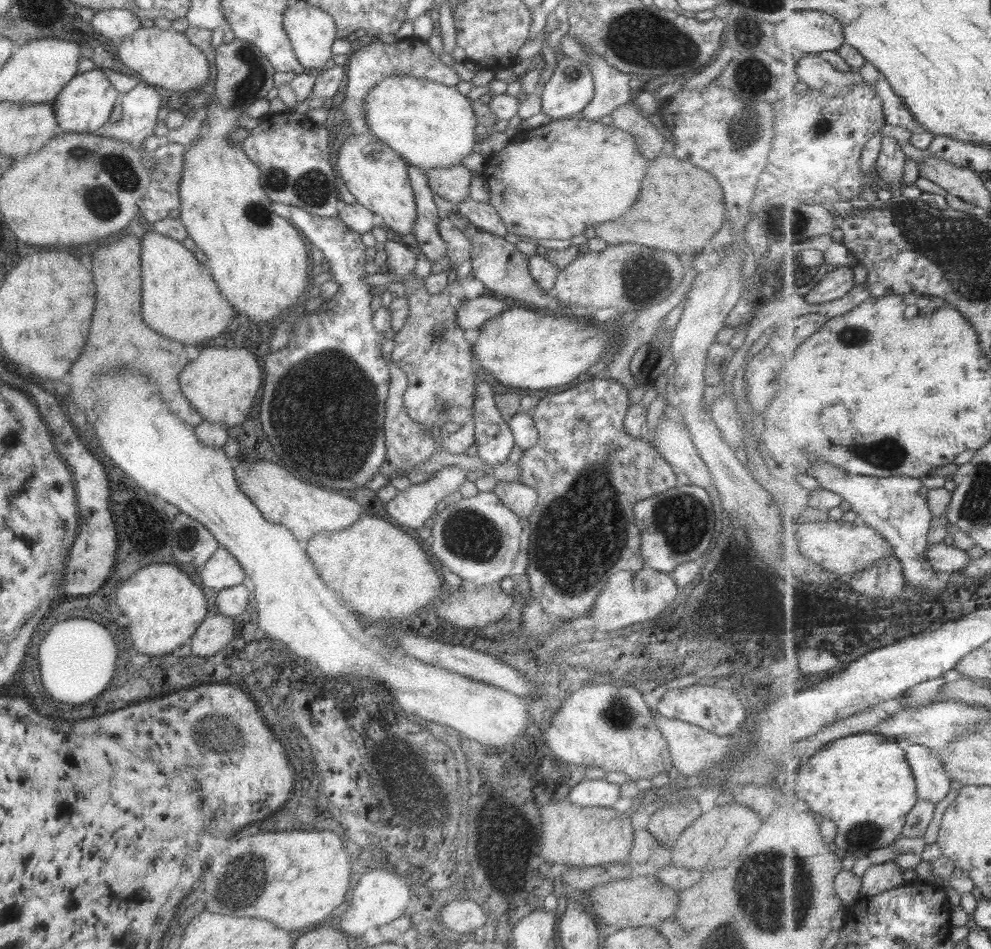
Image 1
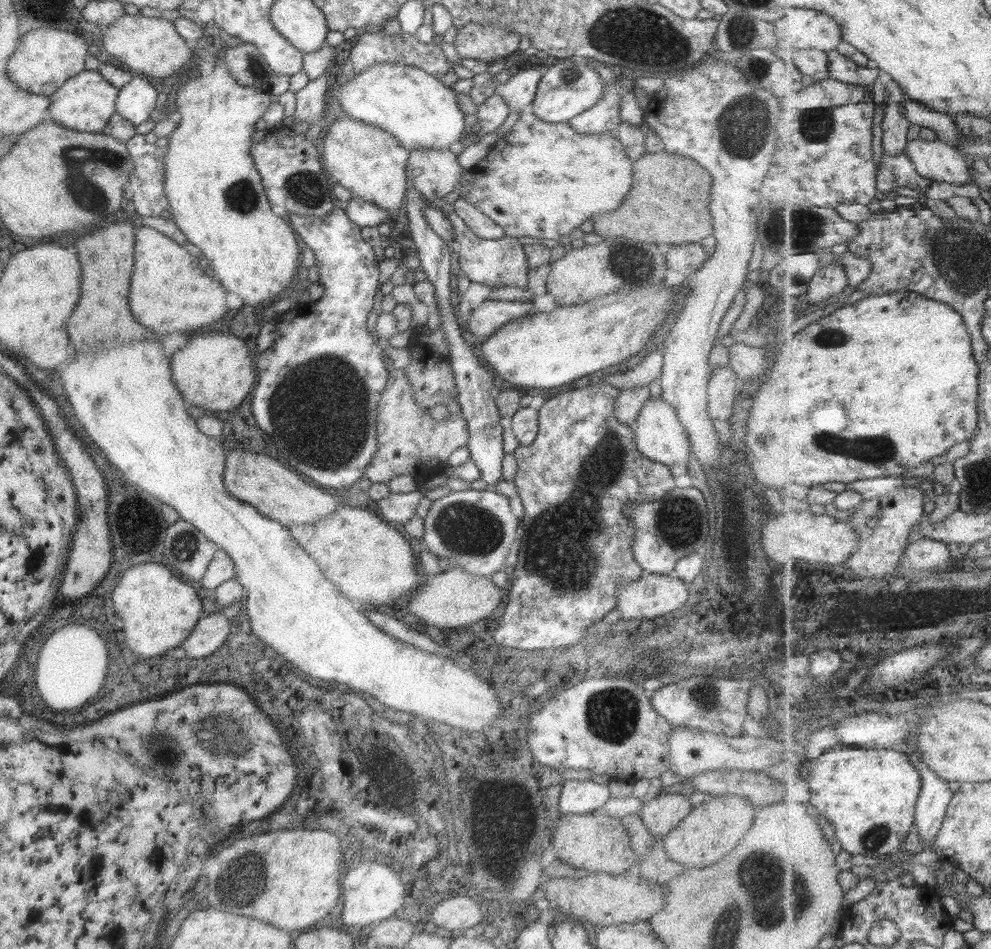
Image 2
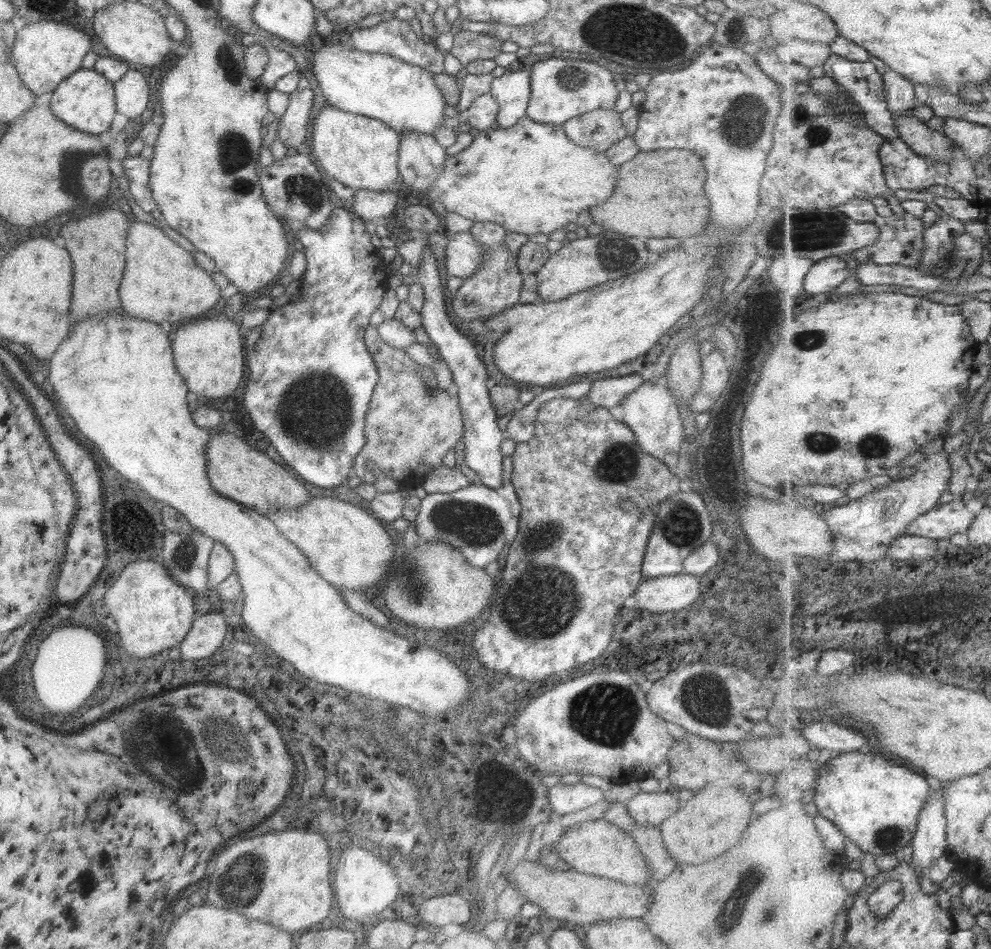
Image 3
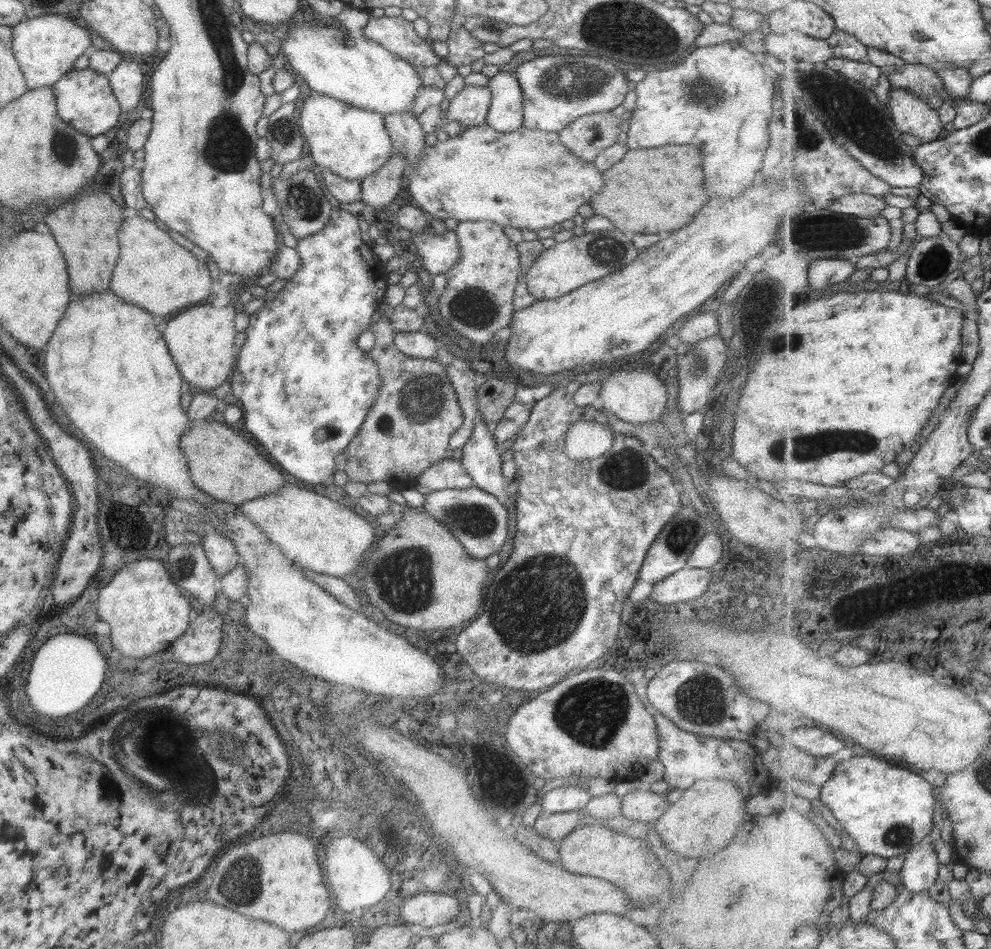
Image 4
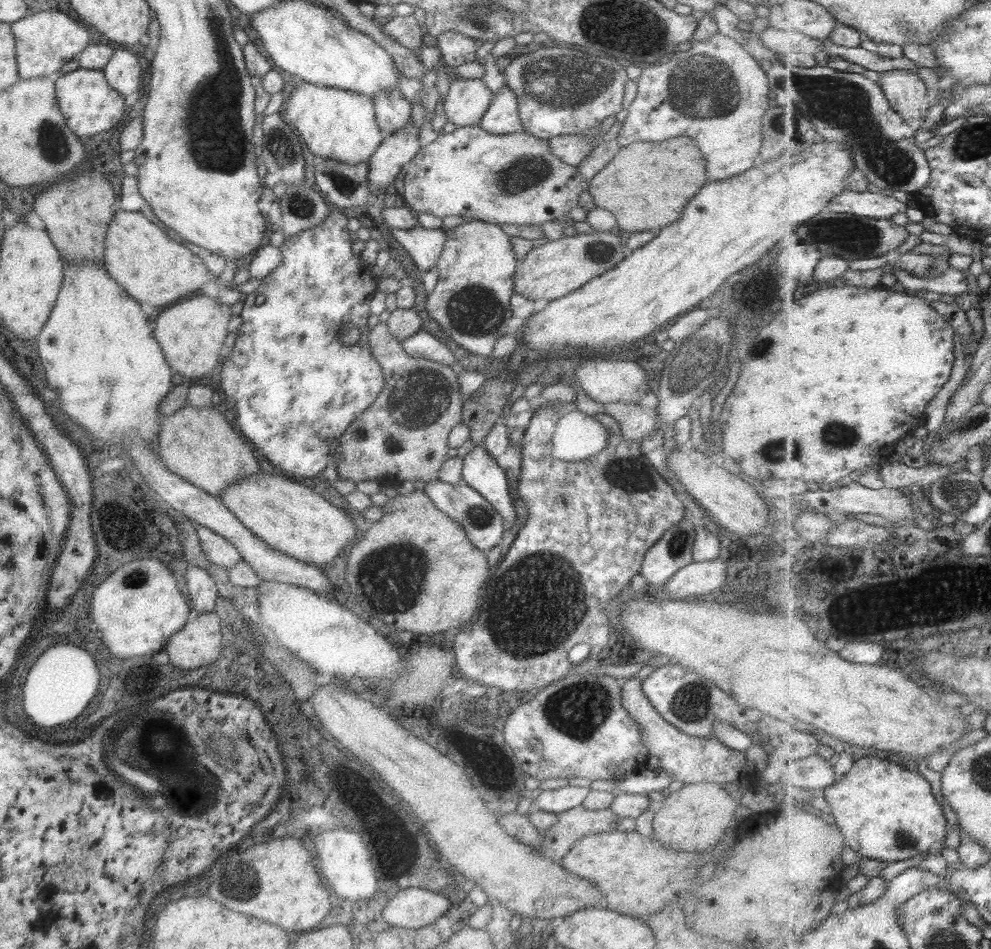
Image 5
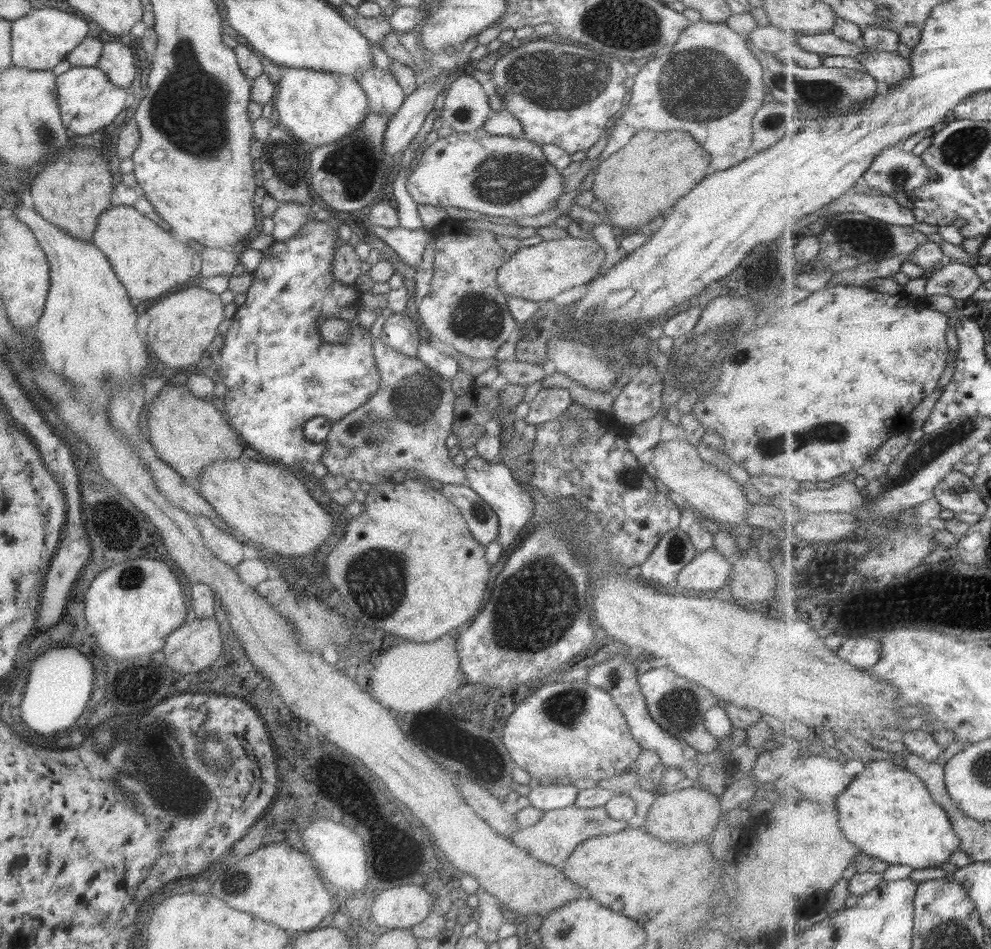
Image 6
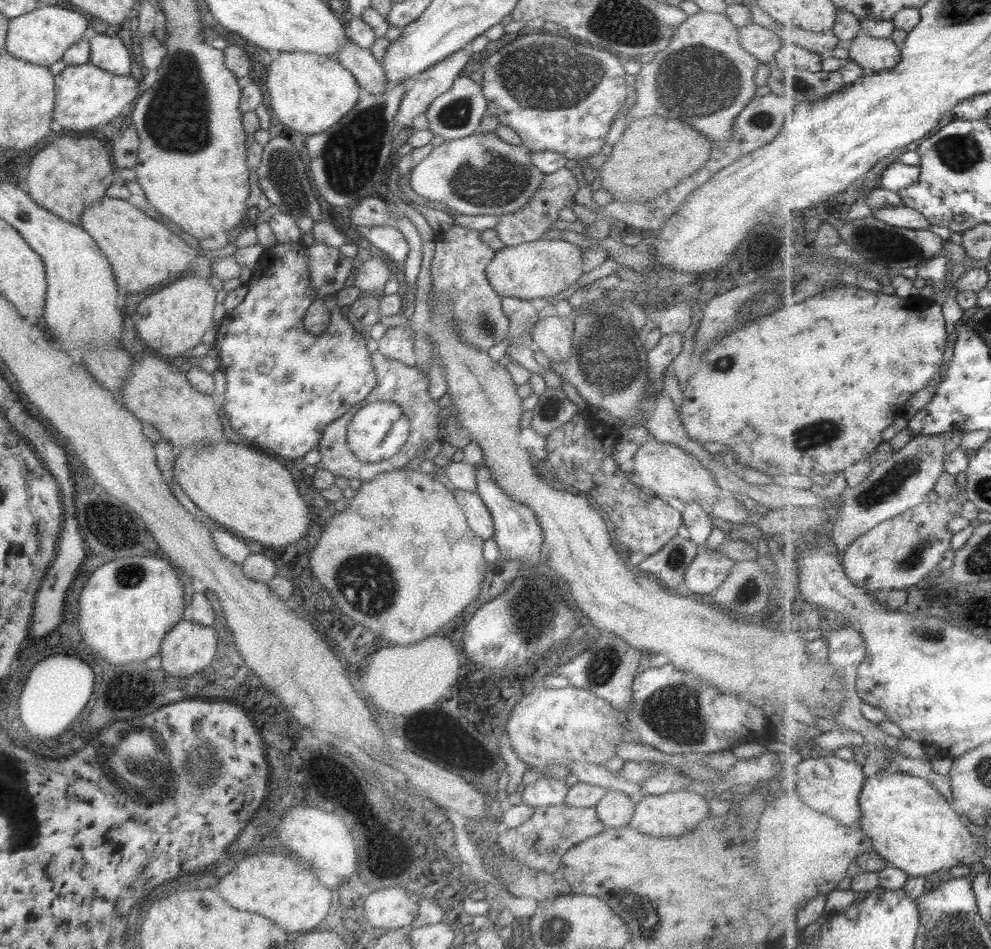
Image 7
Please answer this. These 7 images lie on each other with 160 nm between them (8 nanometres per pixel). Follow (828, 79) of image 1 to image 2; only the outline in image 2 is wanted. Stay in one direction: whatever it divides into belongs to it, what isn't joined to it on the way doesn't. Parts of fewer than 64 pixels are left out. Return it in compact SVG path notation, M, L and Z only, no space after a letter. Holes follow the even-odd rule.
M797 49L781 51L780 55L786 63L793 61L807 78L807 82L816 83L830 78L828 52L817 49Z

